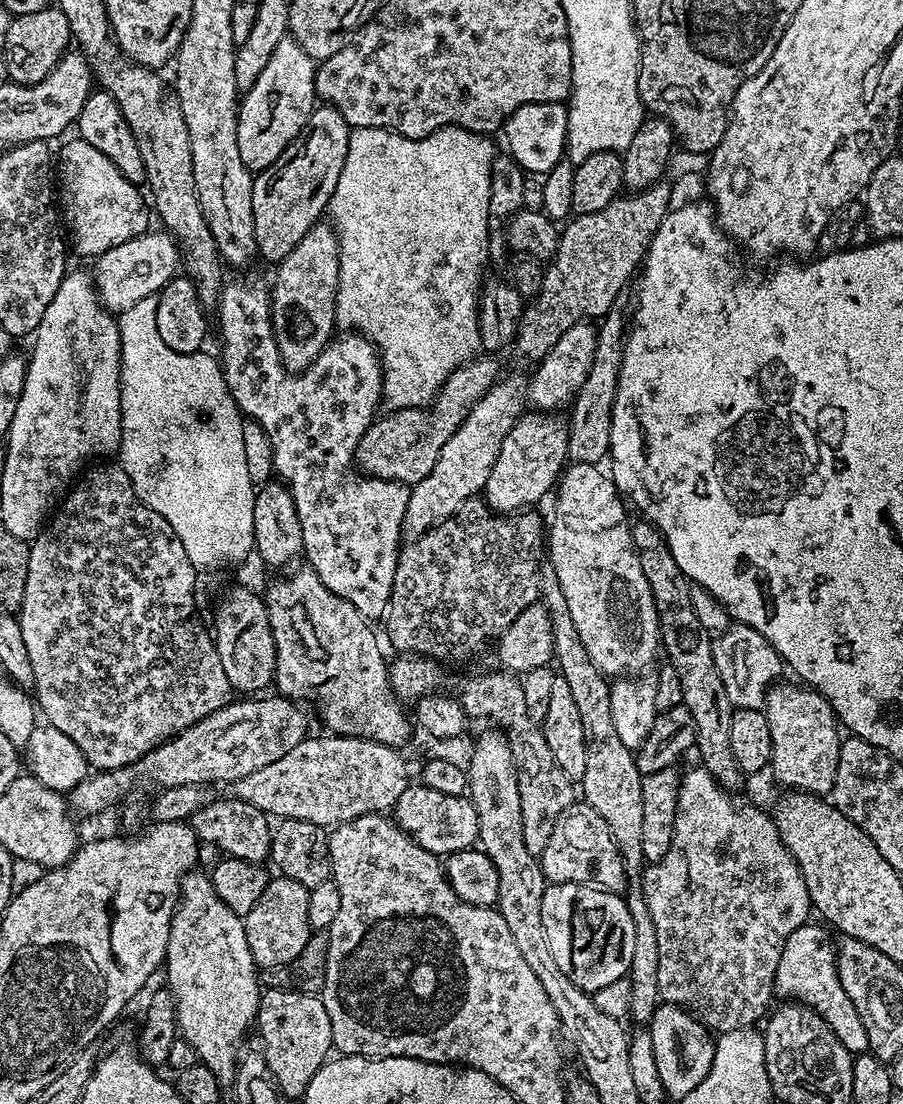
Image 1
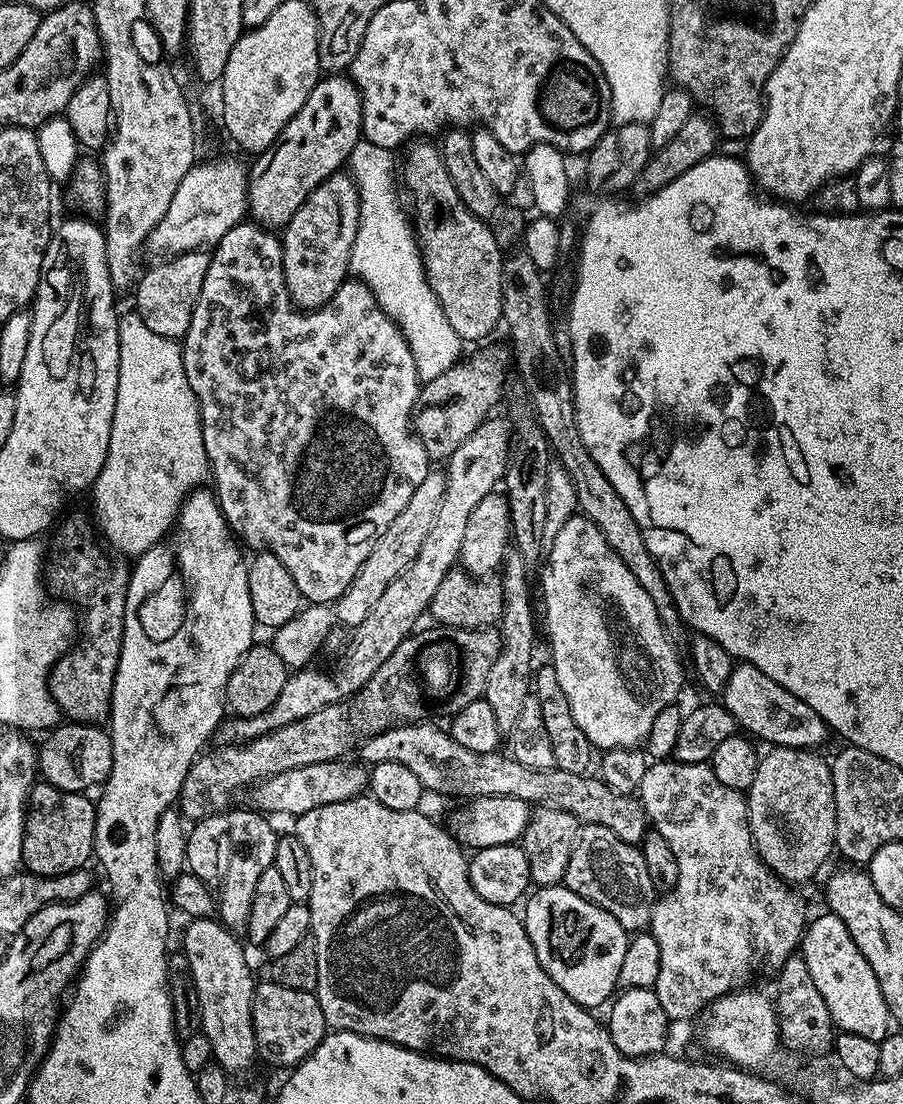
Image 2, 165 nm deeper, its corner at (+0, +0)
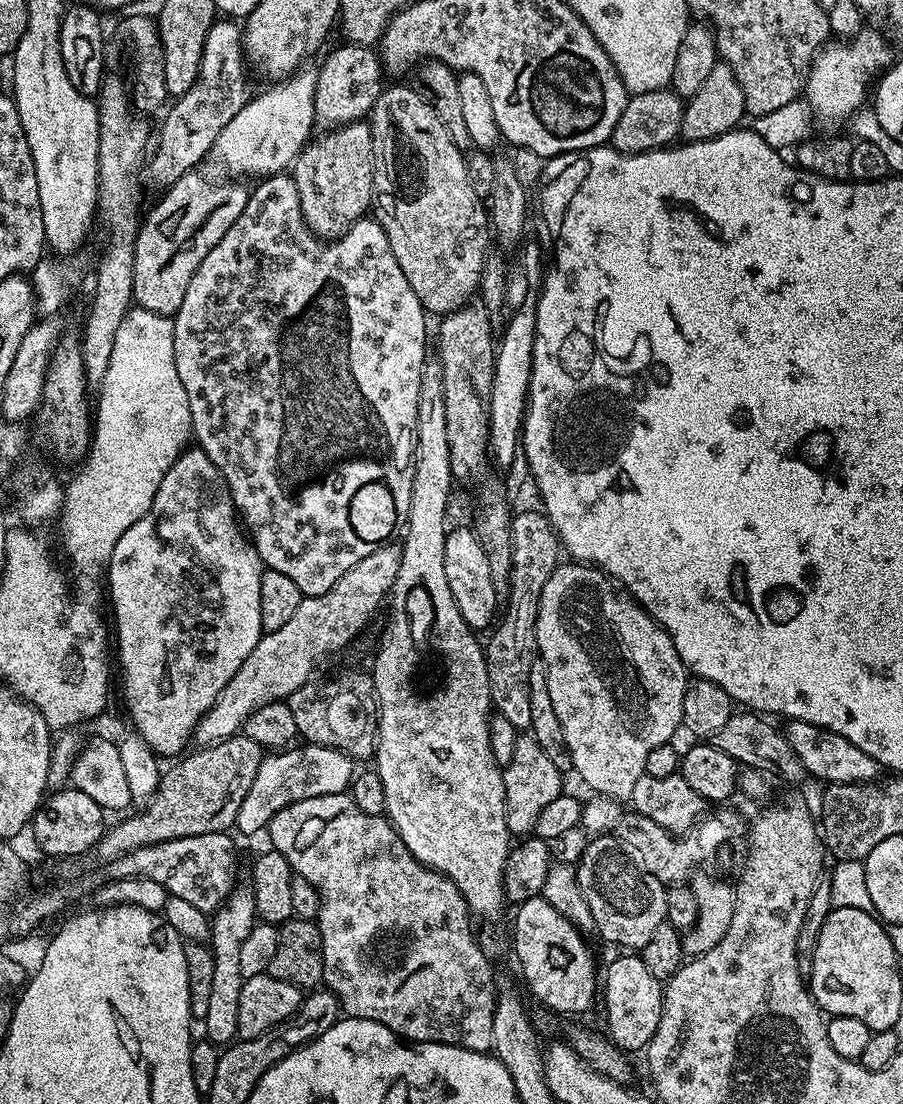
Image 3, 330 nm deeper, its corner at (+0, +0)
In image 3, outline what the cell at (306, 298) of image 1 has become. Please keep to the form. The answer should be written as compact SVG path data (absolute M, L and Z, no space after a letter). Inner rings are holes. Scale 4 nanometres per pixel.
M368 122L343 124L318 136L296 157L290 175L298 186L298 202L309 230L320 238L339 238L354 222L365 219L372 206L372 125Z

